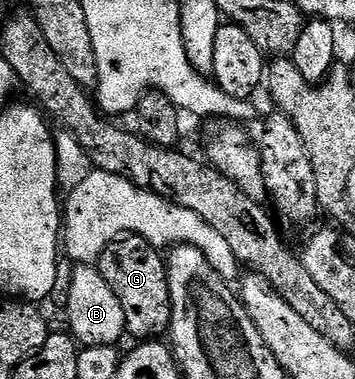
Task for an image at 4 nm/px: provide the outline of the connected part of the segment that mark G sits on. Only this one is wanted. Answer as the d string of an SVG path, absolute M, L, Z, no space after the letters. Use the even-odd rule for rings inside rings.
M131 234L117 238L106 246L100 256L98 267L102 278L114 290L114 298L122 302L122 314L126 314L126 332L129 337L137 336L140 342L149 338L160 338L168 332L172 321L168 266L163 255L159 256L157 245L146 242Z

